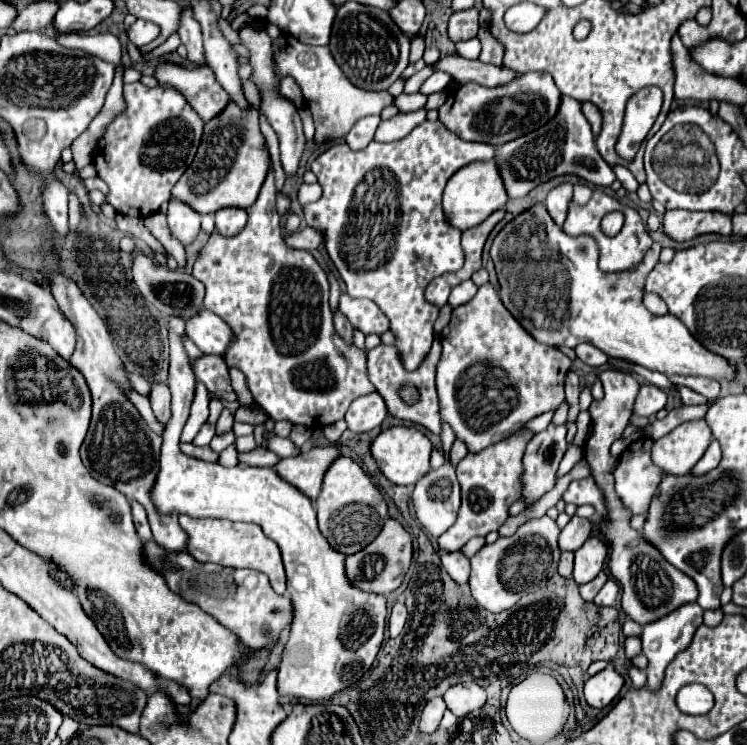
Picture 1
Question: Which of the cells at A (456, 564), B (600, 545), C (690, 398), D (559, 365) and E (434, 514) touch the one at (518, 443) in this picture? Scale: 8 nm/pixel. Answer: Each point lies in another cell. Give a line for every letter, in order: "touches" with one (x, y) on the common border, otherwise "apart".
A: touches (451, 551)
B: apart
C: apart
D: touches (495, 443)
E: touches (460, 504)

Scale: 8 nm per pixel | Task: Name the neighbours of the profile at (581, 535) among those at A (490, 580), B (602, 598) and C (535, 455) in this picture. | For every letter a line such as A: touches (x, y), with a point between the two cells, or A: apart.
A: touches (558, 542)
B: apart
C: apart

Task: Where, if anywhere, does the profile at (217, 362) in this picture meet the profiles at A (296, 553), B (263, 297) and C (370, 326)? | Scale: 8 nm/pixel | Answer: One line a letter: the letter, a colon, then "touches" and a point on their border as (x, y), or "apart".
A: touches (192, 371)
B: touches (225, 362)
C: apart

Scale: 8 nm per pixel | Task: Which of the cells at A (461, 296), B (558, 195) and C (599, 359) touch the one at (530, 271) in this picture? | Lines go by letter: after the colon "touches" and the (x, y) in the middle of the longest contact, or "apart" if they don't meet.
A: apart
B: touches (551, 216)
C: touches (593, 346)

